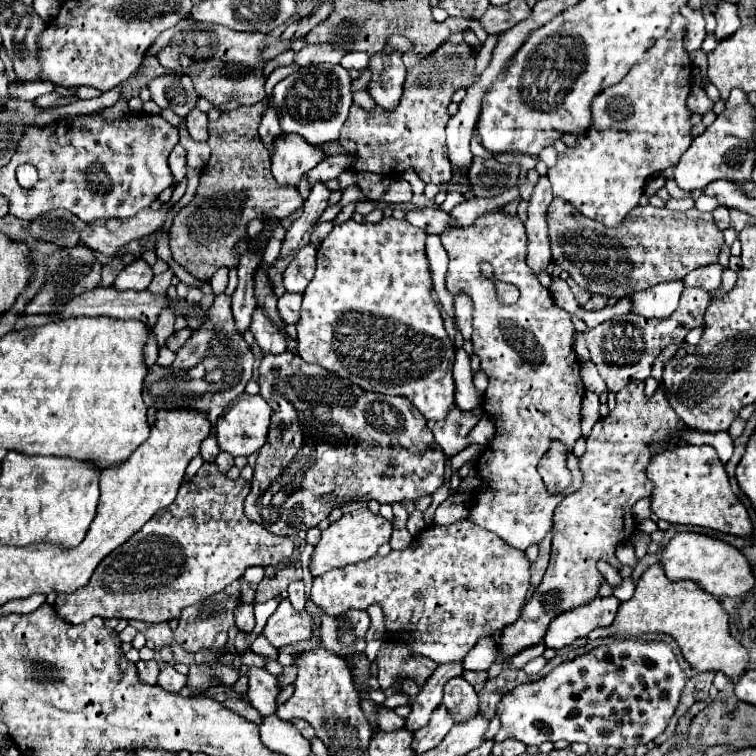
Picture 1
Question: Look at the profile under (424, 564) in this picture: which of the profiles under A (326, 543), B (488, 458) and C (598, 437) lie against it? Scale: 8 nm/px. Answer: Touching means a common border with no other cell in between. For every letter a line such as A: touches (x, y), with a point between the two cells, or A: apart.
A: touches (345, 566)
B: touches (495, 534)
C: touches (516, 620)

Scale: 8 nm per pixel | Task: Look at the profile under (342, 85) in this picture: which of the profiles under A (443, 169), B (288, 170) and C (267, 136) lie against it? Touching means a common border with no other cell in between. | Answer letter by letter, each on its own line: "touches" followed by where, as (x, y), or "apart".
A: touches (341, 127)
B: touches (307, 140)
C: touches (274, 106)

